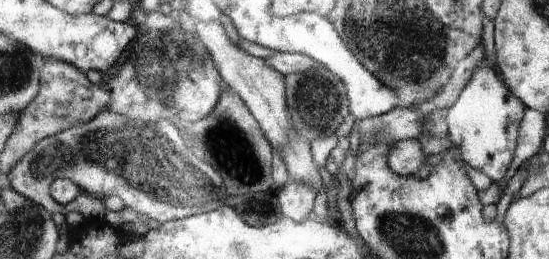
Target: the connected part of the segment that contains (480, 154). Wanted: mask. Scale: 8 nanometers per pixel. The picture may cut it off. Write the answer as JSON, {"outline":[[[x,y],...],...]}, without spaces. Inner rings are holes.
{"outline":[[[486,63],[478,67],[457,101],[446,110],[450,142],[460,151],[463,163],[480,170],[493,182],[502,181],[515,153],[517,130],[525,109],[525,105],[509,92],[496,69]]]}

